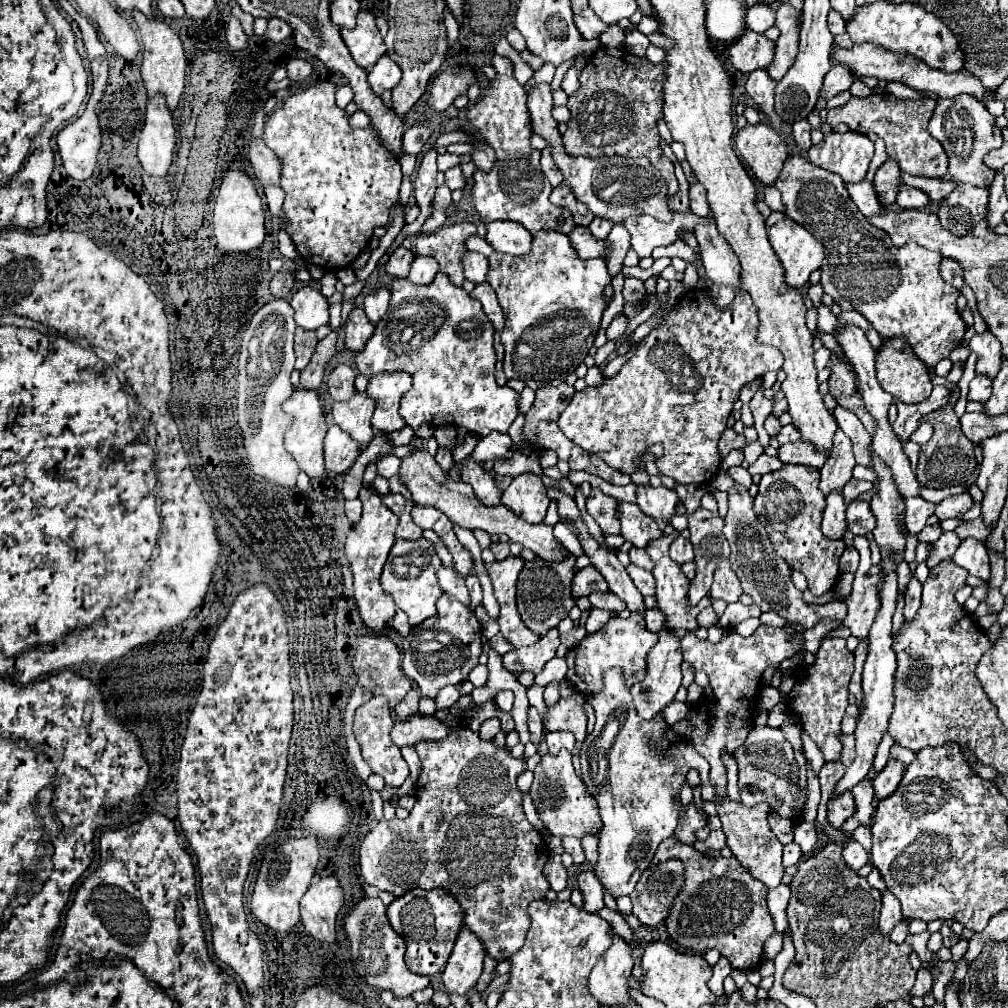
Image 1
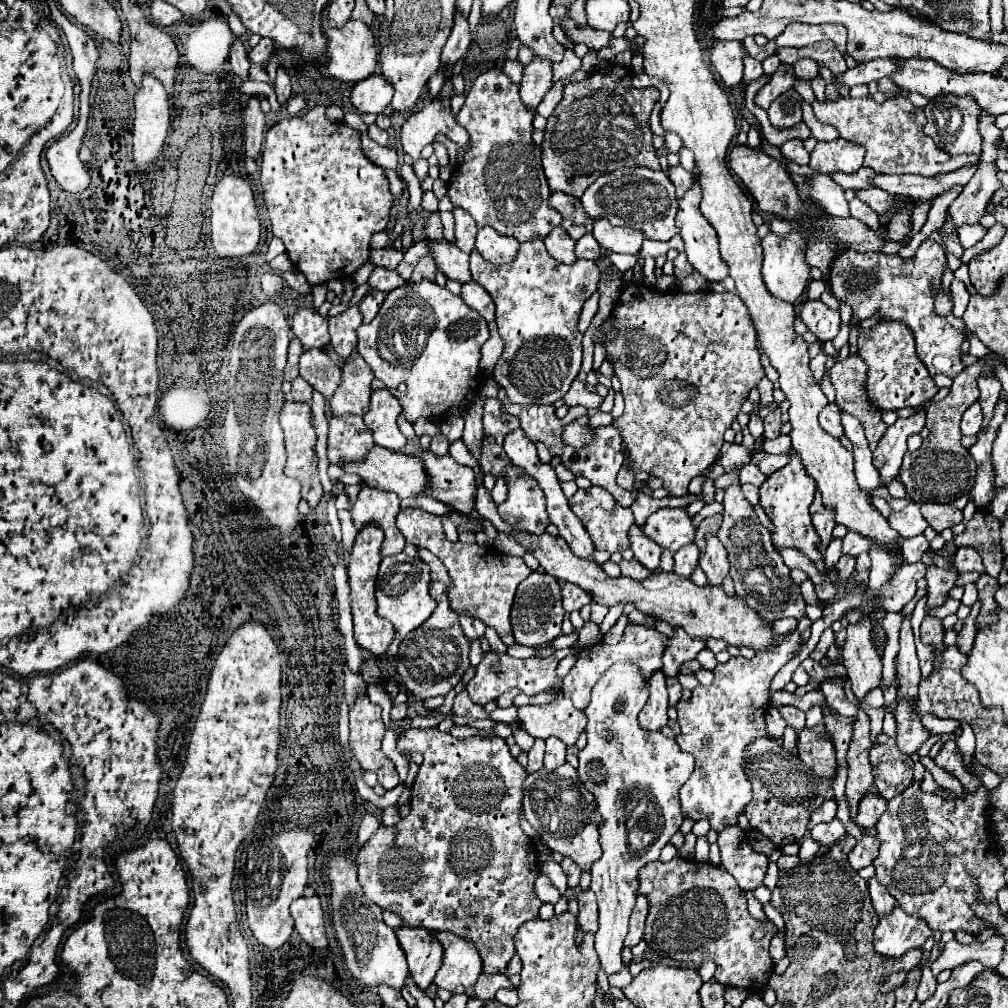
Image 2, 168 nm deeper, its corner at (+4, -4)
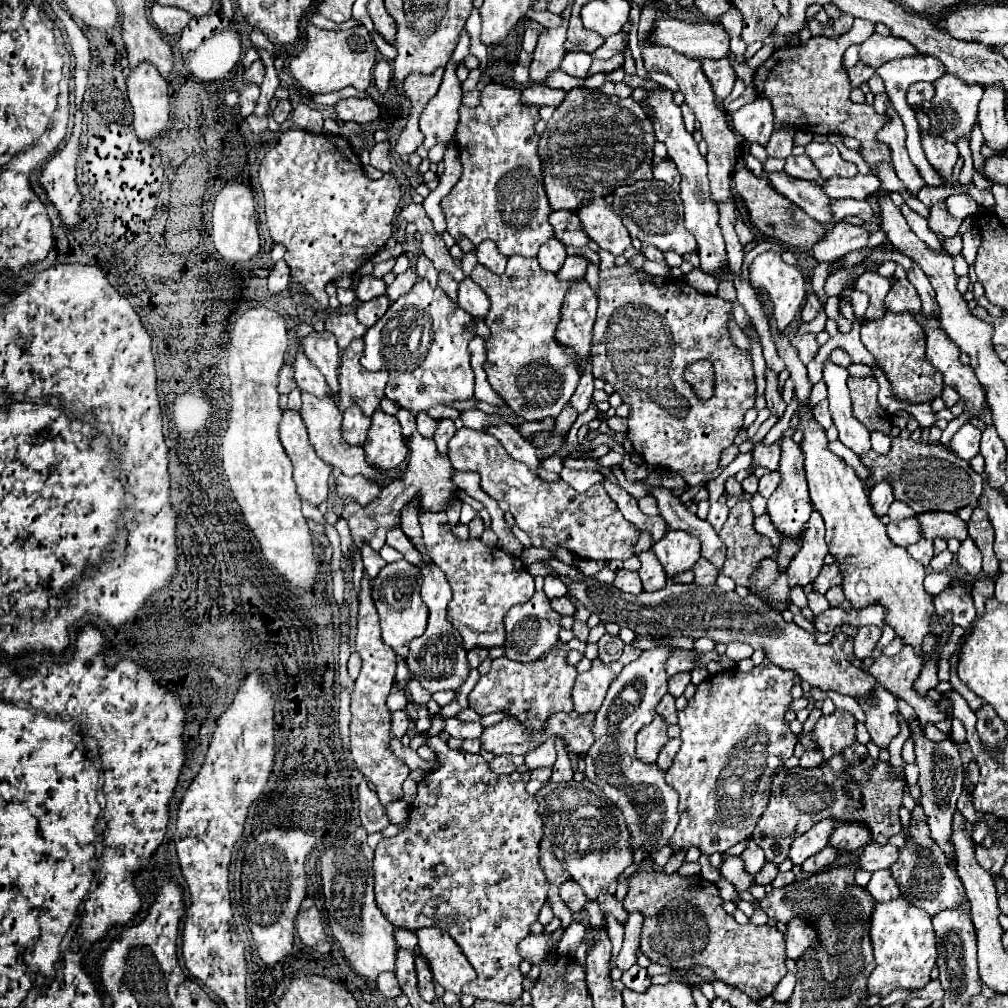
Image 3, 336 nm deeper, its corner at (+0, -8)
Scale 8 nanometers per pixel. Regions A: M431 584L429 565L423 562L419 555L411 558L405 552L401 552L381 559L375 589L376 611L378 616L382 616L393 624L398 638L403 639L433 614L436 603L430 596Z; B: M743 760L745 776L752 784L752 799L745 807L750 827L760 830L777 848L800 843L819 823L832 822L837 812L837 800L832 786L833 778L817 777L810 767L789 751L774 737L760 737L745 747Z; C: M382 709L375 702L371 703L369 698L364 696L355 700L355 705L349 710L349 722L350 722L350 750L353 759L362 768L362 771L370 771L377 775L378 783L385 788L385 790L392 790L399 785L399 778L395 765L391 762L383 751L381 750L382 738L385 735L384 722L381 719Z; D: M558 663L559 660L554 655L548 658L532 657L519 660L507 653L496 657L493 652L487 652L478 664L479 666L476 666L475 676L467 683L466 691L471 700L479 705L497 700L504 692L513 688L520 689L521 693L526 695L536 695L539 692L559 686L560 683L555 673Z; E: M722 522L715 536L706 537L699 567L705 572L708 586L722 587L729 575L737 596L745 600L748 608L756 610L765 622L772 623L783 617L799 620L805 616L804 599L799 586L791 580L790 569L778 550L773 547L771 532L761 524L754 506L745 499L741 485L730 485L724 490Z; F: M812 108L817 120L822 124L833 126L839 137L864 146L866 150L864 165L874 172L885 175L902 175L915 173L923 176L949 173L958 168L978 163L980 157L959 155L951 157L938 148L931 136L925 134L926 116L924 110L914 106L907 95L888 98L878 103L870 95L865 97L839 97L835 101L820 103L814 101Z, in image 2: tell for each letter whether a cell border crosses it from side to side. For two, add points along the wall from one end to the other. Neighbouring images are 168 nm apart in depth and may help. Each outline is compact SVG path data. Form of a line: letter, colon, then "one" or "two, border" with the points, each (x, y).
A: one
B: two, border (834, 797), (826, 800), (809, 817), (808, 831)
C: one
D: one
E: two, border (716, 534), (716, 537), (727, 553), (728, 574)
F: one

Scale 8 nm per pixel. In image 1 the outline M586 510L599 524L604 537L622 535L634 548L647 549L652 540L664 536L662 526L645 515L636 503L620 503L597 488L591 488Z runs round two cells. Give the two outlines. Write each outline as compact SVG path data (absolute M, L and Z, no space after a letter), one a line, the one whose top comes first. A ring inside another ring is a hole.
M591 488L586 499L586 510L595 522L599 524L604 537L608 535L621 535L620 506L608 494Z
M618 503L620 506L621 535L634 548L647 549L652 540L664 536L662 526L650 519L636 503Z

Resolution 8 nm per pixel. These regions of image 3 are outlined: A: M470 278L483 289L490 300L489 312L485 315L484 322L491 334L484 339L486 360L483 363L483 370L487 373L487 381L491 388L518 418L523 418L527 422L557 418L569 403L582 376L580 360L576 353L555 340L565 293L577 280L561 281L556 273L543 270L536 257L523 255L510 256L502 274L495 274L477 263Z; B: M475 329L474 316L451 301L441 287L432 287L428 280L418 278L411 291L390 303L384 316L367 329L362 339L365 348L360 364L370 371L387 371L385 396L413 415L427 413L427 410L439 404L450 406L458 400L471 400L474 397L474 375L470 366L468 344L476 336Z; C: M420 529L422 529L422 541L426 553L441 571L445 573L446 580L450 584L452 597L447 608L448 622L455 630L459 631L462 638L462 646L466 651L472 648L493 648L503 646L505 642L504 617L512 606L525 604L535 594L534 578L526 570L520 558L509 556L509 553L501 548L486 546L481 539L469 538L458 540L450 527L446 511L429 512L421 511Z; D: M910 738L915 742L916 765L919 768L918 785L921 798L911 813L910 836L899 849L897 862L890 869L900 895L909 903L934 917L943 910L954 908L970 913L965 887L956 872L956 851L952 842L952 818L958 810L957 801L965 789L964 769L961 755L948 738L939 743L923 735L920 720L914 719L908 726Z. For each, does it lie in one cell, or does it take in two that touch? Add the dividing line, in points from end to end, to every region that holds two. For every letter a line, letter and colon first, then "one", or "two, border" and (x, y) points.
A: one
B: one
C: one
D: two, border (919, 804), (925, 816), (928, 832), (949, 860), (949, 865), (955, 869)

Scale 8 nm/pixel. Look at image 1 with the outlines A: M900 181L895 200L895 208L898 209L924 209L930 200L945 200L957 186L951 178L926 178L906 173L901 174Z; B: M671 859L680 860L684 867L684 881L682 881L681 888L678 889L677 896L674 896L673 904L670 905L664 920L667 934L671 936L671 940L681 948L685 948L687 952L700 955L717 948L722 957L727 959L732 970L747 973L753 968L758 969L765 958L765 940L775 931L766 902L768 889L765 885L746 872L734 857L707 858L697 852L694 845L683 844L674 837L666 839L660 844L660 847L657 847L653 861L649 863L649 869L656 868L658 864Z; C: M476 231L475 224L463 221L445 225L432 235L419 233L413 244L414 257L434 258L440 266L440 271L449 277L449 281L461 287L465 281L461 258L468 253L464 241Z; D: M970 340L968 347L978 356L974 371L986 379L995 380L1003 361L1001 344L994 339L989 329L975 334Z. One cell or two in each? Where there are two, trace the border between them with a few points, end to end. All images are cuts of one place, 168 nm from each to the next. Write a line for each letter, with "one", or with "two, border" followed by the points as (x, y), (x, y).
A: two, border (902, 182), (904, 185), (916, 187), (924, 191), (930, 199)
B: one
C: one
D: one

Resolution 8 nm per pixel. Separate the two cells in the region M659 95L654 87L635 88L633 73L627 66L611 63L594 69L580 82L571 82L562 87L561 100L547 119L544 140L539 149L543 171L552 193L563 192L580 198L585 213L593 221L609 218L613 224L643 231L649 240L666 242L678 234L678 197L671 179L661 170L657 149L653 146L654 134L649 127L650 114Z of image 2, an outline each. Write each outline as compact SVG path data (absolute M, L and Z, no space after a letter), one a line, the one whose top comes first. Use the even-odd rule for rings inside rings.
M614 63L594 69L592 74L580 82L571 82L562 87L561 100L547 119L544 140L539 145L543 171L551 192L563 192L580 198L585 189L594 184L601 174L619 168L647 167L656 172L662 171L657 149L653 146L654 134L649 127L650 114L659 95L654 87L635 88L631 69Z
M624 167L601 174L594 184L585 189L580 201L593 221L609 218L613 224L643 231L649 240L666 242L678 234L676 188L662 171L656 172L647 167Z

